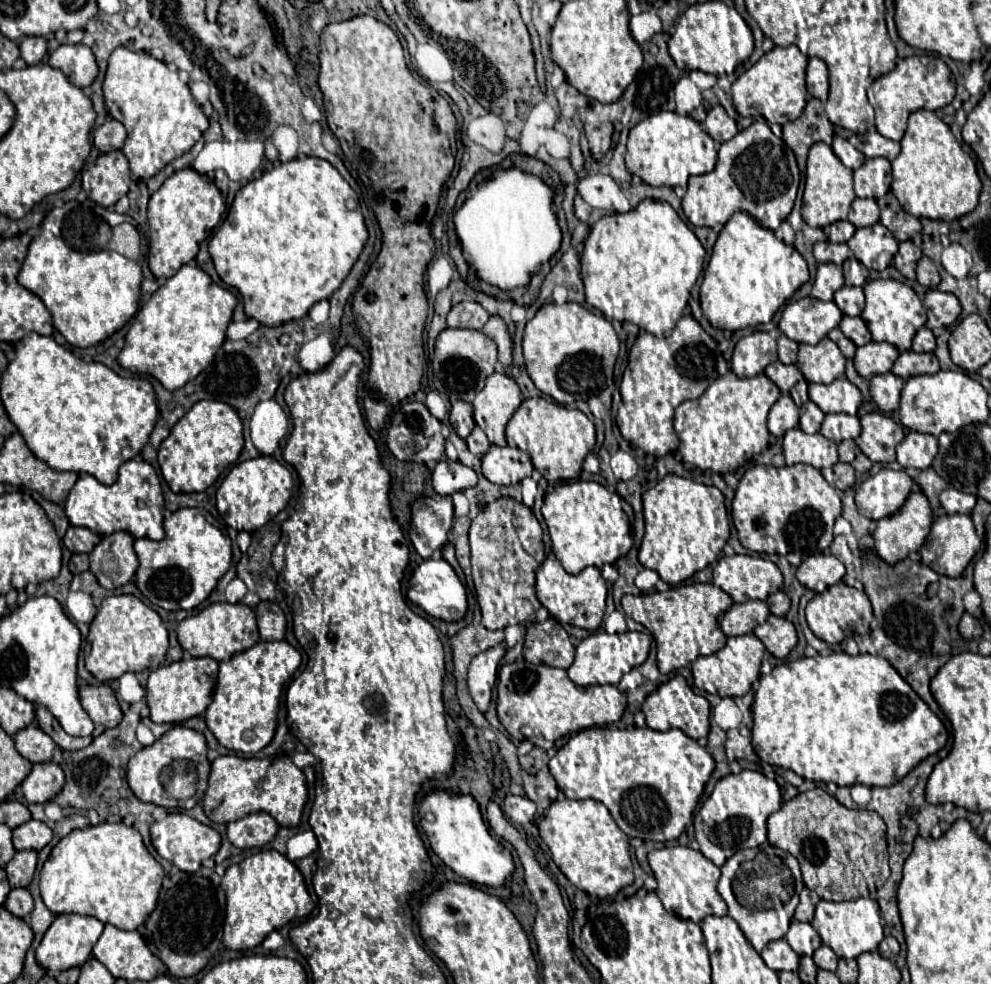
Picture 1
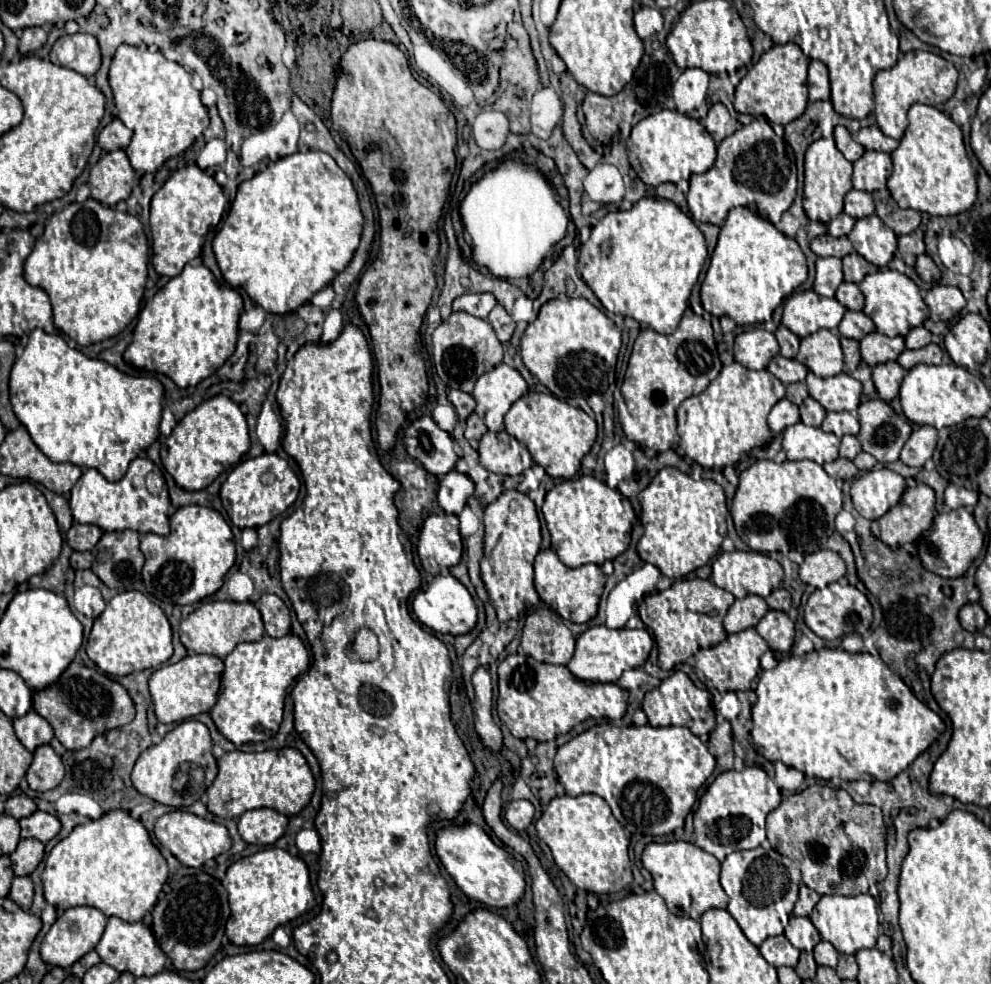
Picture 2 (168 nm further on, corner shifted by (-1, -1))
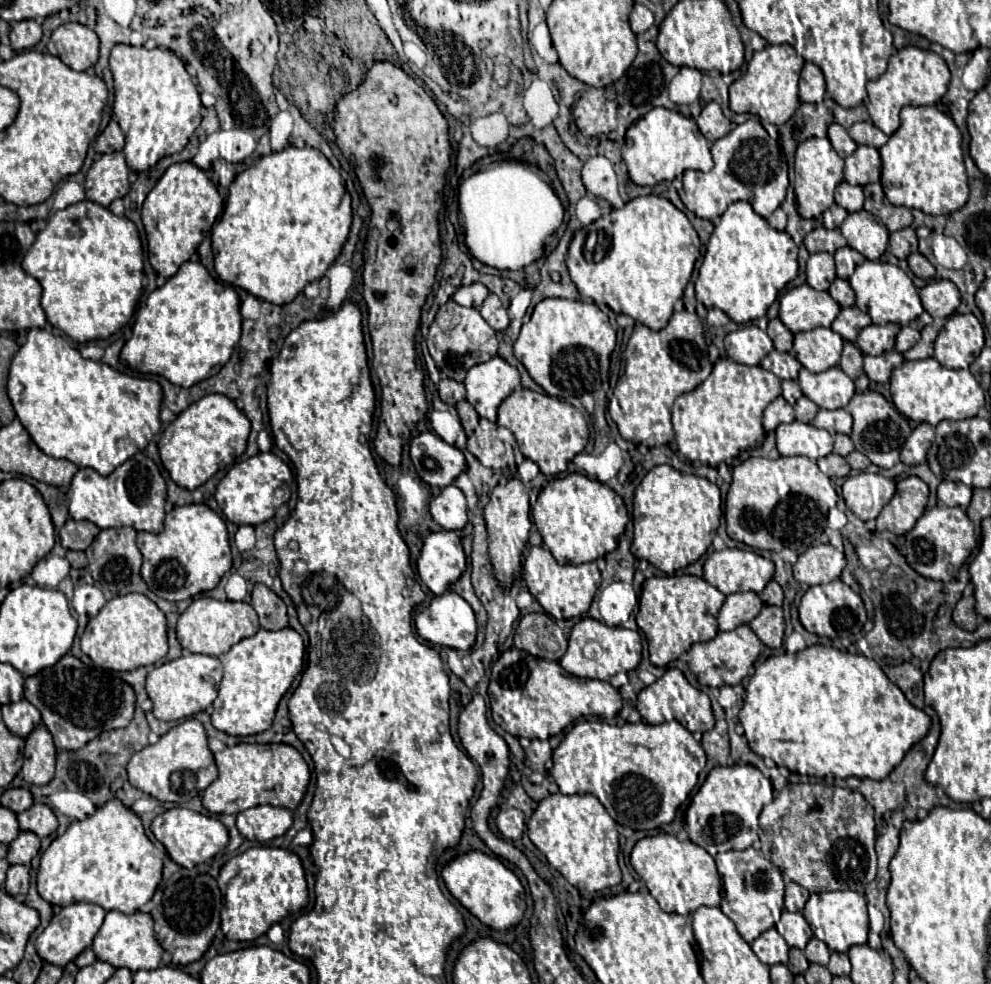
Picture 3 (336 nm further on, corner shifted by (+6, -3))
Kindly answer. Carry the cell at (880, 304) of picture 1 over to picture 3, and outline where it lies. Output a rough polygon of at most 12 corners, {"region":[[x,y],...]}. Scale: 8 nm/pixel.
{"region":[[864,260],[848,278],[874,324],[924,312],[918,288],[890,262]]}

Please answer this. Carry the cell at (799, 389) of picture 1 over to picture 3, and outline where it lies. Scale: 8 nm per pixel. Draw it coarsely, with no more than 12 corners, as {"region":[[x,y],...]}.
{"region":[[796,380],[782,382],[782,396],[790,404],[802,396]]}

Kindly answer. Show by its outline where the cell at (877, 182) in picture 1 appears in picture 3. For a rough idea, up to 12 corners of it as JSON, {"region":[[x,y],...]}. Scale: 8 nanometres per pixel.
{"region":[[858,146],[844,166],[850,184],[880,180],[880,154]]}

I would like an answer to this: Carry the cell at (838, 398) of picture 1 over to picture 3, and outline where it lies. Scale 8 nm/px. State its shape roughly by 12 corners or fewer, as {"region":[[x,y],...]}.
{"region":[[838,366],[802,368],[802,394],[818,408],[844,408],[854,382]]}

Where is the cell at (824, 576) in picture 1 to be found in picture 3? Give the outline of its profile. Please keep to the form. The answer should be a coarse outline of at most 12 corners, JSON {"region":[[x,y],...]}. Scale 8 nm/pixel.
{"region":[[818,544],[798,556],[794,578],[808,586],[840,578],[844,552]]}

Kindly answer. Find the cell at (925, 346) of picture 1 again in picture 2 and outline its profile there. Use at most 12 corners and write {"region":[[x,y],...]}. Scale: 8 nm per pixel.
{"region":[[917,326],[905,336],[905,346],[911,350],[933,342],[925,326]]}

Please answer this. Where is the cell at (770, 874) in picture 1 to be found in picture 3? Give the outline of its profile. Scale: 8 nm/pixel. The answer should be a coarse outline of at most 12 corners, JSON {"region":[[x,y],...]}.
{"region":[[756,848],[716,856],[722,912],[746,942],[774,928],[784,880]]}

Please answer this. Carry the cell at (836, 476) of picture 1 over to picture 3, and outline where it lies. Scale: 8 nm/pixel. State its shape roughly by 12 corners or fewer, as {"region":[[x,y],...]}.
{"region":[[824,456],[817,465],[826,476],[844,478],[850,472],[846,458]]}

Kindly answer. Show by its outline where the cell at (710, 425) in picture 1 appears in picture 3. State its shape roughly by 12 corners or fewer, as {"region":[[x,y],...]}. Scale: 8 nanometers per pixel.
{"region":[[730,358],[672,406],[678,453],[718,466],[764,442],[780,378]]}

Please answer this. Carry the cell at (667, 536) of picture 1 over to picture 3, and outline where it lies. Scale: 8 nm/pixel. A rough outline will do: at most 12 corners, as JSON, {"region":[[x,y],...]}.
{"region":[[654,466],[634,494],[632,554],[666,574],[696,562],[720,488]]}

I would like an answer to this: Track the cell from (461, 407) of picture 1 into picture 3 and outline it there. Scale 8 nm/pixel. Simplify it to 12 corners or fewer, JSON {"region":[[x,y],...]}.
{"region":[[440,380],[438,390],[448,406],[466,398],[458,380]]}

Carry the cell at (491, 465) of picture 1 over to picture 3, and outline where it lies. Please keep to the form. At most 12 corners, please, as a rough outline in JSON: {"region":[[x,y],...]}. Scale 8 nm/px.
{"region":[[478,422],[468,450],[484,466],[512,474],[524,460],[512,432]]}

